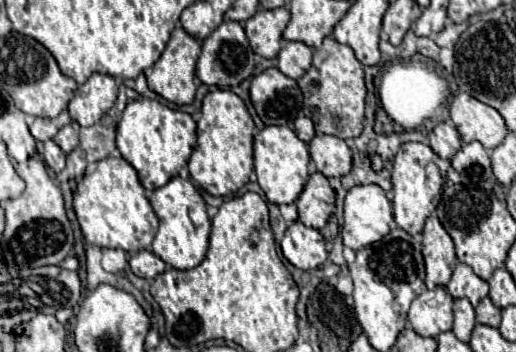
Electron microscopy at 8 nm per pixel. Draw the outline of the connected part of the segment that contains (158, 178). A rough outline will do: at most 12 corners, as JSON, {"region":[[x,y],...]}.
{"region":[[158,100],[130,102],[116,148],[146,192],[186,166],[190,114]]}

